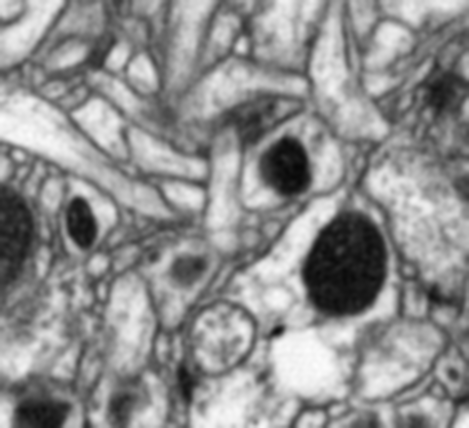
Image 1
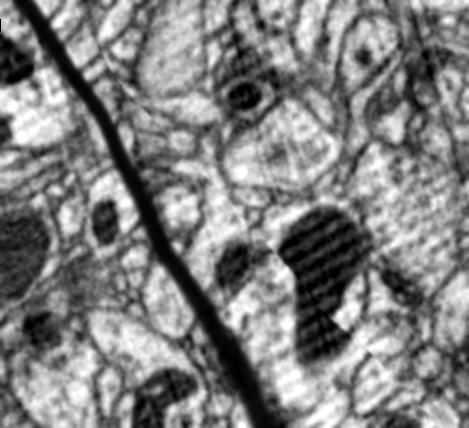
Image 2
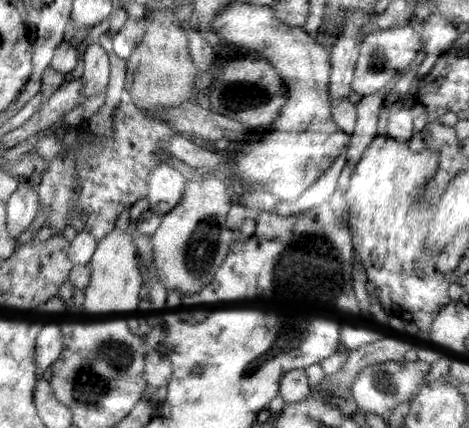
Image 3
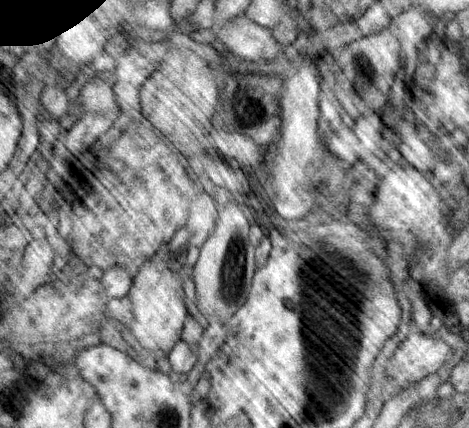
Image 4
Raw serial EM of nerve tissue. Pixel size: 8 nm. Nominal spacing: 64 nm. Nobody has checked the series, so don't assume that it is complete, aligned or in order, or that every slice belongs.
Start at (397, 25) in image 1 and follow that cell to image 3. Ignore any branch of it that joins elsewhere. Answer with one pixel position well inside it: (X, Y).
(384, 57)

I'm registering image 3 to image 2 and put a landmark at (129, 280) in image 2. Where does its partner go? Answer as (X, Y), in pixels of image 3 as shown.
(70, 278)

